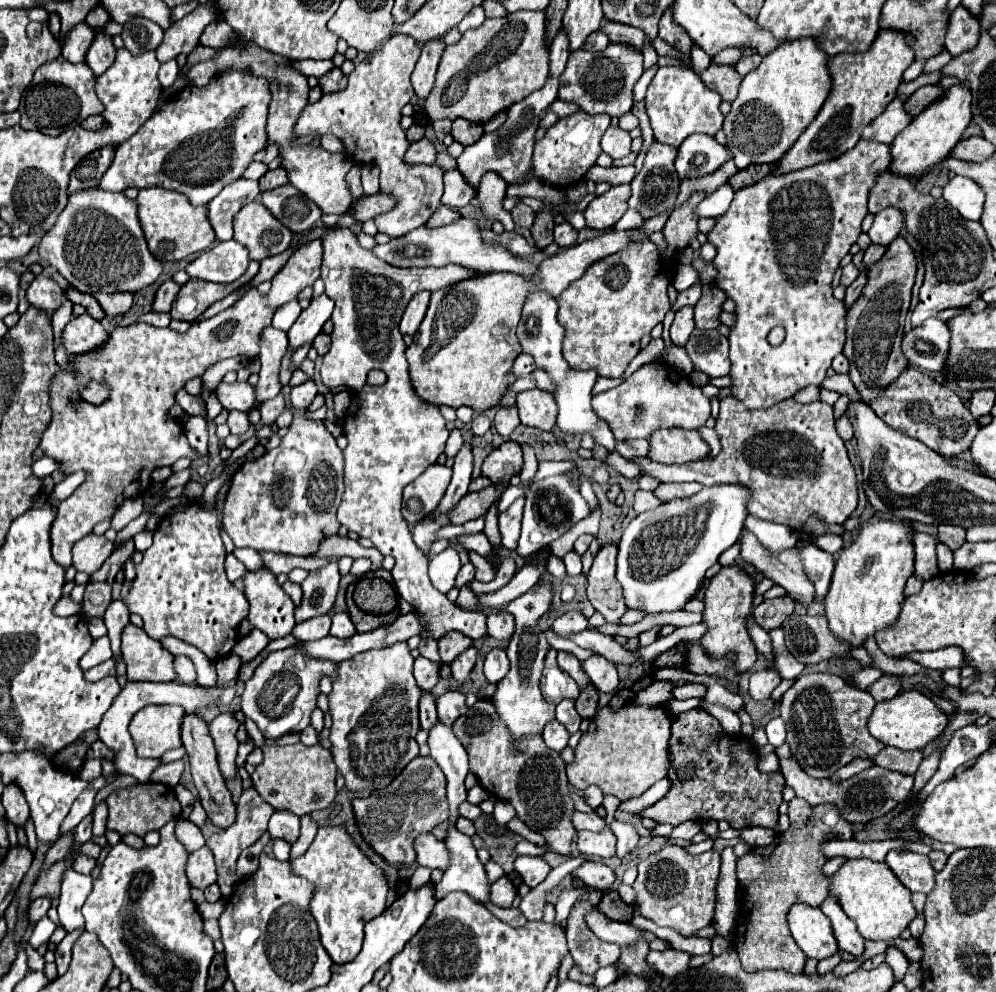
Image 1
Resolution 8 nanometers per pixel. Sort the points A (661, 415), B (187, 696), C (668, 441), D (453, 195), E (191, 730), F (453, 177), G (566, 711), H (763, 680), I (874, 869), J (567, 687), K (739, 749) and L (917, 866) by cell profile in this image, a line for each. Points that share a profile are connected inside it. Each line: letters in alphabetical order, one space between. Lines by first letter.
A
B
C
D F
E
G
H
I
J
K
L

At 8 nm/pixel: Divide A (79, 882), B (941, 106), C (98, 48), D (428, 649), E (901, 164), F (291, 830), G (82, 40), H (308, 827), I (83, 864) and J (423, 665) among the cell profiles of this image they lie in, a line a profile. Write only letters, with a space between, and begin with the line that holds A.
A
B E
C
D
F
G
H
I
J

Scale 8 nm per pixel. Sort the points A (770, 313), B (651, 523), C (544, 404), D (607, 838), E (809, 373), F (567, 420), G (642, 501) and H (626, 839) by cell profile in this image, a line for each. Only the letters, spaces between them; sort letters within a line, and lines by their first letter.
A E
B
C
D
F
G
H

